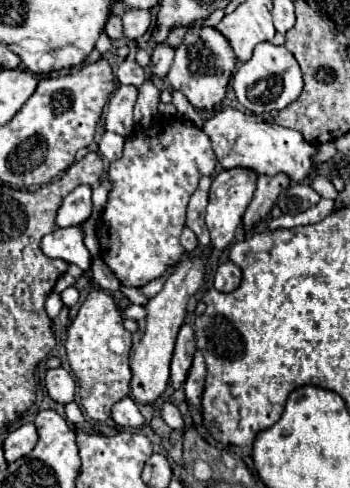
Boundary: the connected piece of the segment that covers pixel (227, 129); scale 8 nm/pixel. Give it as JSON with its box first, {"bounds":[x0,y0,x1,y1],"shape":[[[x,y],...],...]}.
{"bounds":[203,109,317,183],"shape":[[[219,109],[205,121],[203,131],[209,135],[217,163],[223,169],[231,167],[247,167],[257,171],[259,175],[277,175],[285,173],[291,181],[299,183],[305,177],[315,173],[313,155],[317,153],[317,147],[307,143],[303,135],[295,129],[281,127],[277,123],[265,123],[261,117],[243,113],[237,109]]]}

